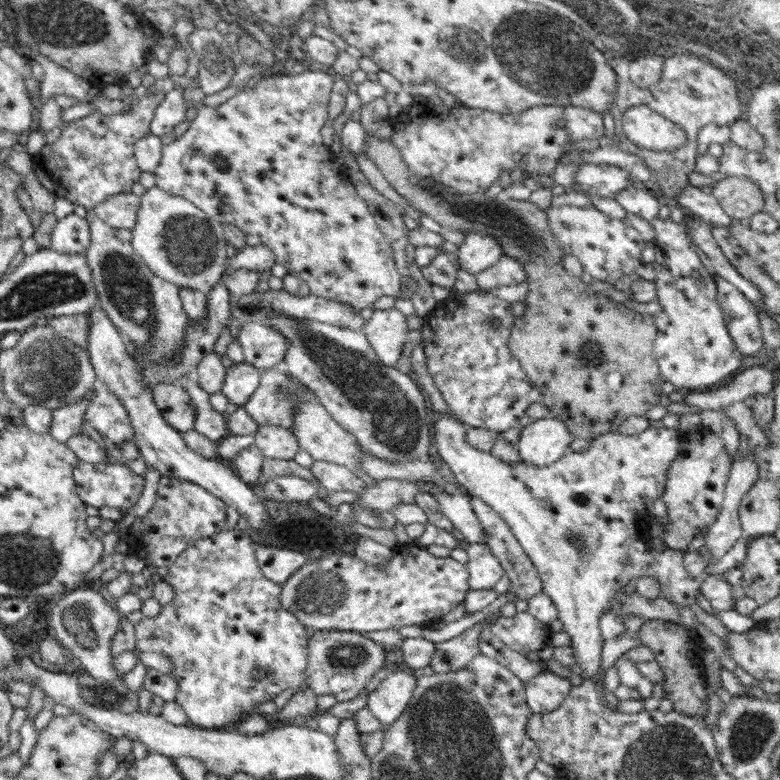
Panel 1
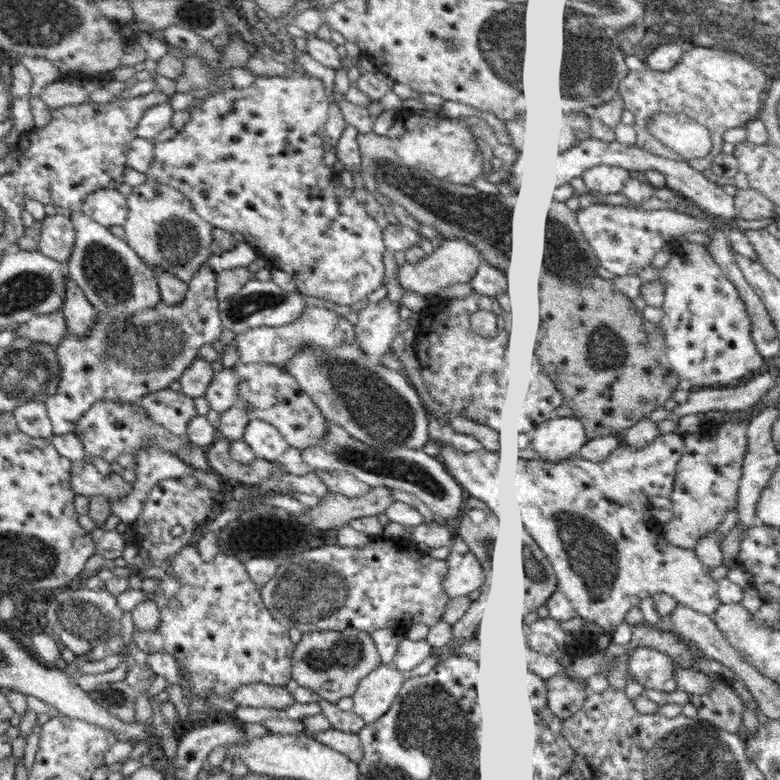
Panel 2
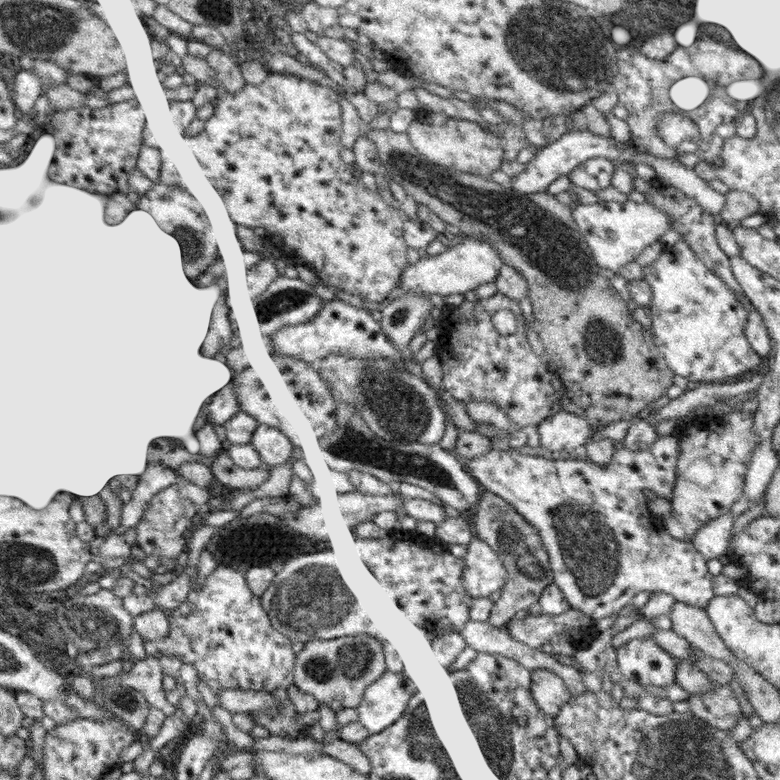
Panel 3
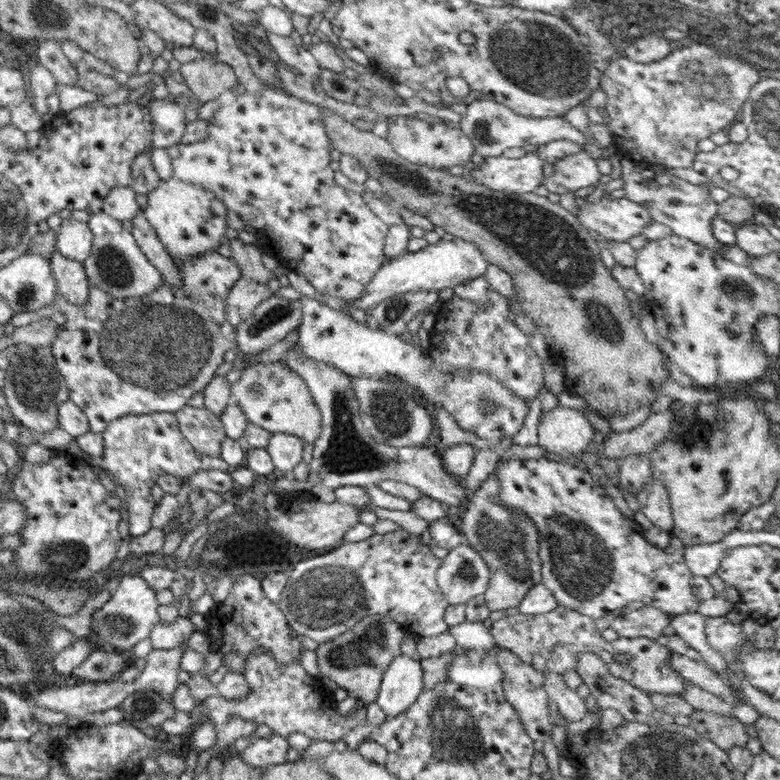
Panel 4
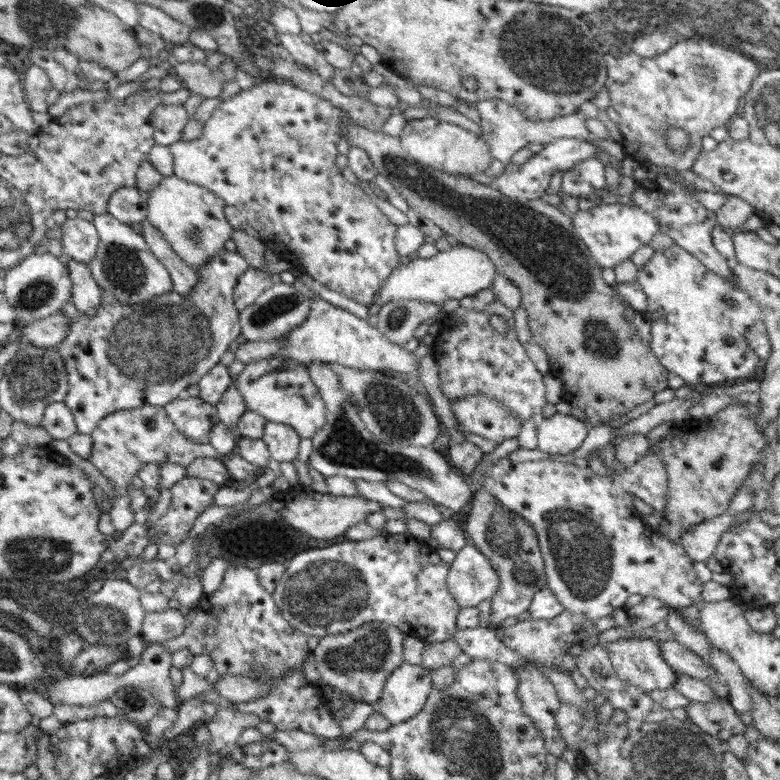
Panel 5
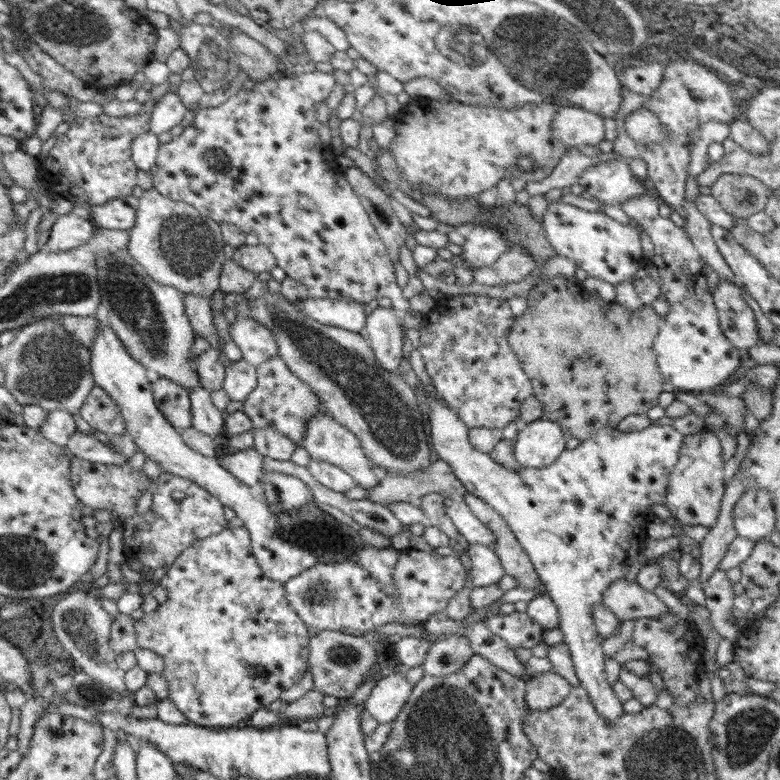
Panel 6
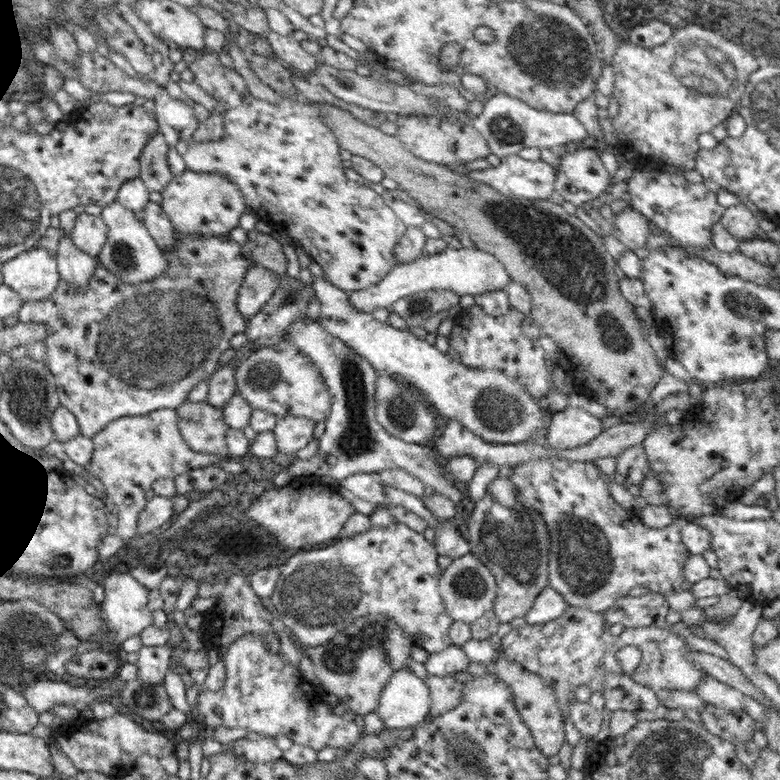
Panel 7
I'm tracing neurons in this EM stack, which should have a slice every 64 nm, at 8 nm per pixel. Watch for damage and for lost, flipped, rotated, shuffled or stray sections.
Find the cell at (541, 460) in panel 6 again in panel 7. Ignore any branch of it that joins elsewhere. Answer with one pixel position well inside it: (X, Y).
(568, 429)

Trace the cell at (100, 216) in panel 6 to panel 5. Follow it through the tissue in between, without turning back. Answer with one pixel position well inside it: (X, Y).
(126, 206)

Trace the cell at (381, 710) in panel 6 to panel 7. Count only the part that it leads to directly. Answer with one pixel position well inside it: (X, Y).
(405, 704)

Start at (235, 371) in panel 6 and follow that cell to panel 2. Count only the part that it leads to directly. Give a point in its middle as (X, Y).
(224, 394)

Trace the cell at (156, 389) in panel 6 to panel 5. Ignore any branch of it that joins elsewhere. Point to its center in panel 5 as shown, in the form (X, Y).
(195, 418)

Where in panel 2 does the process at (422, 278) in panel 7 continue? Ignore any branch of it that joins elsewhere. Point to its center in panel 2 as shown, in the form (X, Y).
(456, 260)

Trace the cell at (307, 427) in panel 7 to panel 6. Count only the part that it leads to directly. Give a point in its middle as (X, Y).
(268, 442)

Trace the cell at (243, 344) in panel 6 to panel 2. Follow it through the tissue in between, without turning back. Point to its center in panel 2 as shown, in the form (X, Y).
(320, 326)

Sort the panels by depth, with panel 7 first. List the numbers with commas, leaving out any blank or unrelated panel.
7, 4, 5, 3, 2, 1, 6

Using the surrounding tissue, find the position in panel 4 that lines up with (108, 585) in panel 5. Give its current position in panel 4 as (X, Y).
(121, 589)

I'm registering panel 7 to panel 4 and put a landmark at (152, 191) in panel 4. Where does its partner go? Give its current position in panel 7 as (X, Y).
(163, 185)

